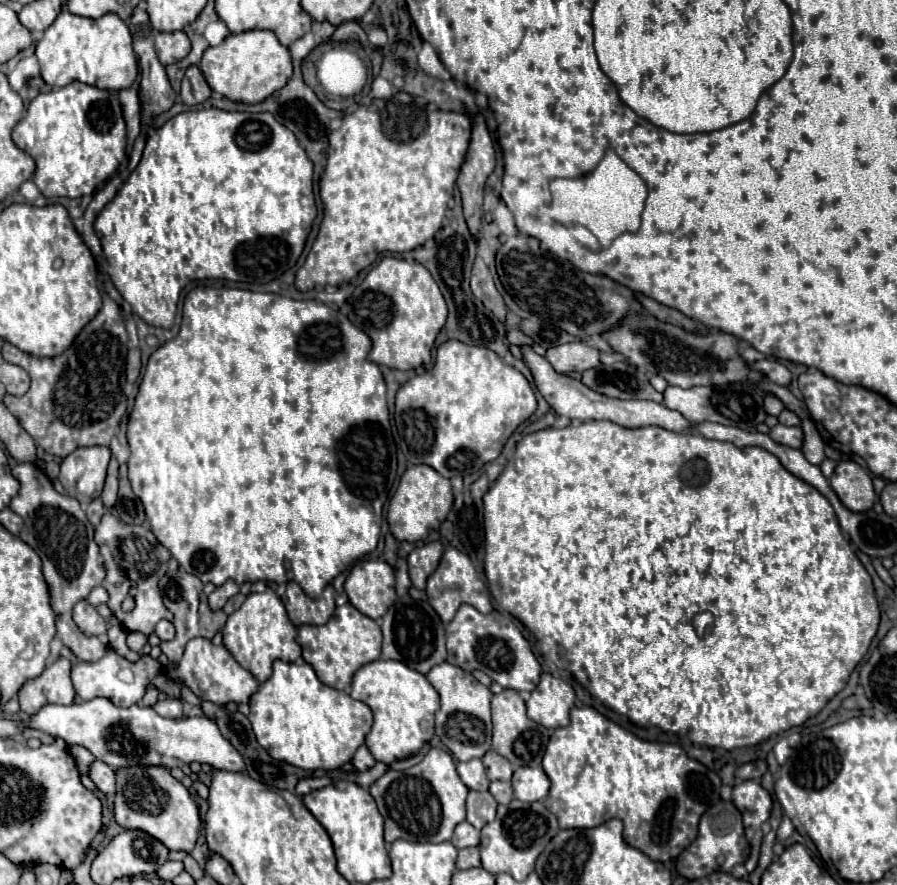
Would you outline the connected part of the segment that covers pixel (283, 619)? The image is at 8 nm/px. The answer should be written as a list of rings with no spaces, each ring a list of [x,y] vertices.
[[[271,589],[247,595],[243,605],[229,615],[223,627],[223,645],[243,669],[255,675],[259,683],[265,683],[271,677],[271,665],[275,659],[293,663],[301,657],[301,647],[295,639],[297,627],[289,621],[281,599]]]

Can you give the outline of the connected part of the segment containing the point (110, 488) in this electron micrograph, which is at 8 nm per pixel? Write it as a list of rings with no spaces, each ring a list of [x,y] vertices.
[[[111,461],[109,473],[107,473],[107,483],[105,483],[105,489],[101,495],[101,501],[107,509],[115,507],[115,501],[117,501],[117,469],[119,469],[119,465],[115,461]]]

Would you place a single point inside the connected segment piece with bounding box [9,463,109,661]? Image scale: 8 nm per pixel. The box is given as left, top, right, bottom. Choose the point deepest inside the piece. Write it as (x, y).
(55, 526)

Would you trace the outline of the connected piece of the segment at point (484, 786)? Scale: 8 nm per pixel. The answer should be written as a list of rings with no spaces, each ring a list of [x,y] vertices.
[[[481,759],[457,763],[457,773],[469,789],[475,789],[475,791],[487,791],[489,789],[489,779],[485,775],[485,767],[483,767]]]

